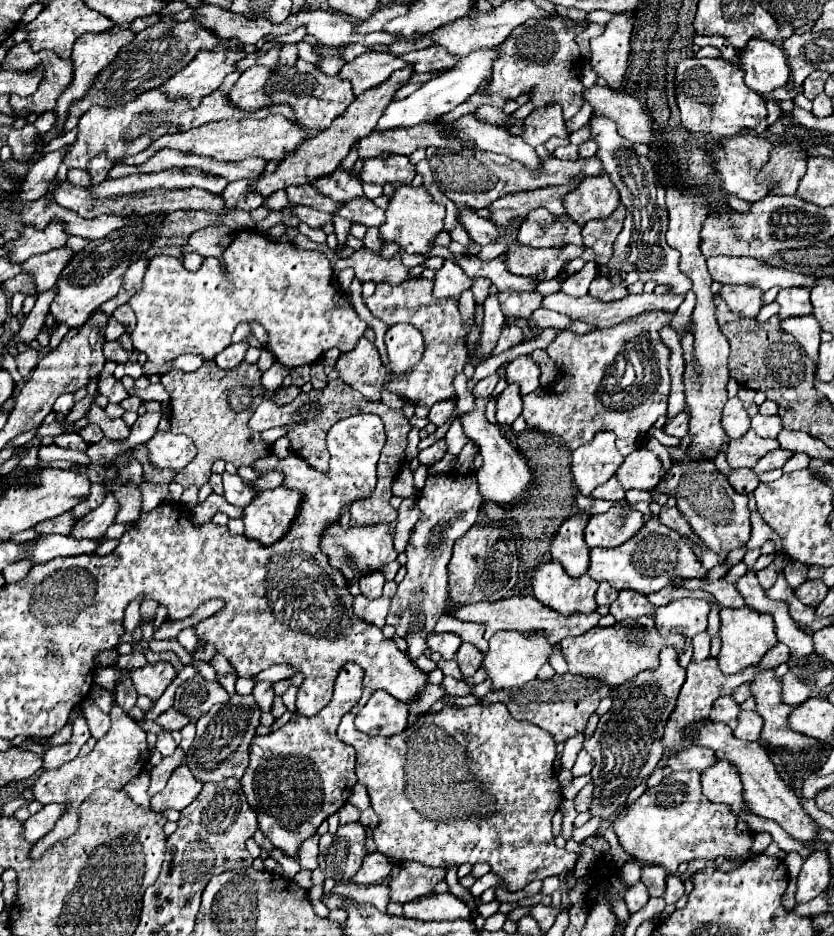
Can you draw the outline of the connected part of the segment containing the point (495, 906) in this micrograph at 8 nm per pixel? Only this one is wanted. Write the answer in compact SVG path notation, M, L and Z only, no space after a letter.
M476 898L475 904L477 906L477 911L485 919L497 913L500 906L500 902L497 899L494 899L492 902L488 904L483 904L480 902L479 898Z

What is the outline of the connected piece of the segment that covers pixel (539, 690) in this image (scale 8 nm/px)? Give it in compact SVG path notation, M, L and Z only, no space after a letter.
M567 672L563 676L553 676L551 680L539 680L537 678L537 680L525 684L521 688L493 690L481 702L483 704L503 702L503 704L507 704L513 718L533 722L535 726L551 732L555 742L563 742L575 734L583 734L589 716L597 710L599 700L605 698L609 694L609 690L611 688L607 684L601 684L599 680L573 676Z

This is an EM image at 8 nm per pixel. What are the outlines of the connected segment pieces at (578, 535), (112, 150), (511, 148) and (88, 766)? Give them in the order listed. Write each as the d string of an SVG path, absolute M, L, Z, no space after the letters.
M577 512L569 516L551 542L551 558L561 562L571 578L581 578L589 570L589 546L583 540L589 514Z
M151 90L151 92L145 92L145 94L137 96L135 100L127 102L127 104L123 104L123 106L115 106L115 108L93 106L93 108L89 108L77 124L77 140L67 146L67 154L63 156L63 164L67 168L85 168L99 154L107 154L109 160L117 160L117 158L123 158L123 156L133 156L133 154L145 150L153 140L161 138L163 134L183 132L183 130L197 128L201 124L217 122L217 120L225 120L225 118L227 120L231 120L231 118L241 120L245 116L265 118L267 114L283 114L285 118L295 122L295 114L293 114L289 104L277 104L277 106L271 106L271 108L261 108L257 112L237 112L237 108L233 108L229 104L227 94L211 92L209 96L205 96L201 100L199 108L193 110L193 108L189 108L189 104L185 100L171 102L159 90Z
M473 114L461 116L453 124L445 124L445 128L449 128L449 132L453 132L453 136L461 136L461 140L473 140L479 150L509 156L511 160L521 162L533 174L543 172L541 160L535 154L535 150L529 144L525 144L521 140L521 136L509 134L507 128L481 122Z
M115 702L111 704L111 728L109 732L97 740L95 748L91 754L87 756L77 756L75 760L63 764L57 770L45 770L35 786L33 786L33 796L37 802L41 804L65 804L65 812L59 816L59 820L55 822L55 826L31 846L29 858L31 860L39 860L53 844L57 844L59 840L69 838L79 824L79 806L85 802L85 798L97 790L97 788L111 788L111 790L121 790L131 778L139 776L141 770L145 768L145 764L149 762L149 748L147 748L147 740L145 740L145 732L143 728L131 718L127 716Z

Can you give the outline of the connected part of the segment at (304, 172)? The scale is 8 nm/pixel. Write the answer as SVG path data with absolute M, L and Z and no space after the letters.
M411 66L397 70L385 84L357 96L353 100L353 104L343 112L343 116L337 116L329 128L319 130L317 136L313 136L311 140L305 140L305 144L301 144L301 148L297 148L297 152L293 156L287 156L283 162L279 162L279 166L273 174L263 174L261 180L255 184L255 190L263 196L269 196L269 194L273 194L281 188L287 188L287 186L301 186L301 184L305 184L305 180L313 180L313 176L325 176L325 172L333 172L333 168L337 168L337 164L347 156L351 144L357 138L369 136L373 132L377 120L381 118L381 112L393 100L395 90L409 80L411 72L413 72Z

